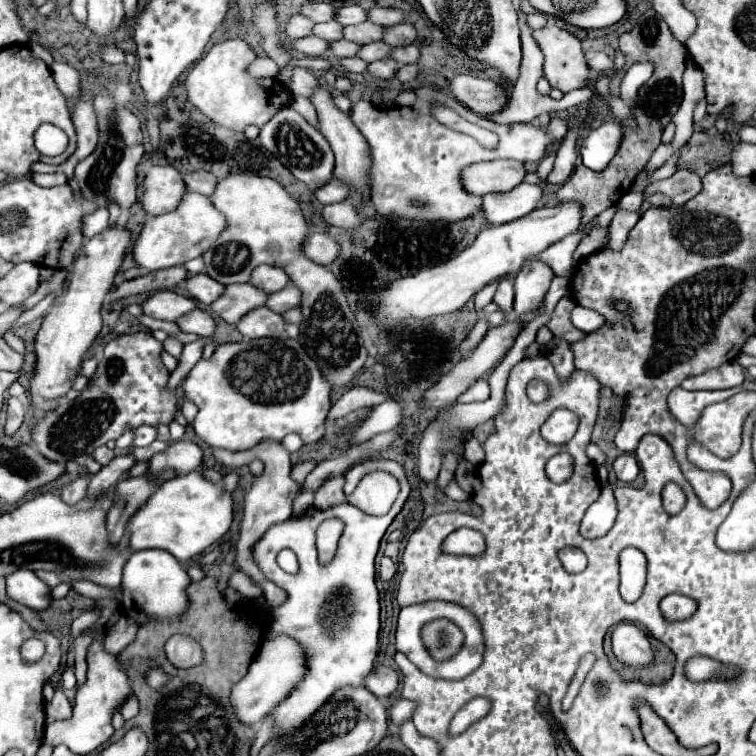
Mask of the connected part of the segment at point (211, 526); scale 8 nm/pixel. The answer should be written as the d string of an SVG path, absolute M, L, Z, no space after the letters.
M194 470L188 476L178 476L164 482L164 486L160 486L148 498L148 502L128 522L128 544L132 544L134 552L146 548L162 548L184 564L186 560L192 560L216 544L230 530L232 520L232 494L210 482L206 476L202 476L200 470Z

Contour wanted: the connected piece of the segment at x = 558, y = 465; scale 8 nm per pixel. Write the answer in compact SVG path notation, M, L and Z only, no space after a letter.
M566 452L556 454L546 464L547 476L555 483L563 483L573 473L573 458Z

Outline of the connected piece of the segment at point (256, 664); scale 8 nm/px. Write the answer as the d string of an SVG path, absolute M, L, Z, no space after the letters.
M280 636L276 640L264 642L254 654L248 674L238 684L234 684L230 692L230 704L234 708L236 720L248 726L254 726L260 720L264 720L264 716L272 712L272 708L280 700L284 700L288 692L292 692L292 688L296 688L300 676L304 676L304 662L300 646L294 640L288 640L288 636Z

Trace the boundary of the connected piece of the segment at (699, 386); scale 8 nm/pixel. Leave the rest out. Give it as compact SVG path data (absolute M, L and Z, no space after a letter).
M726 362L720 368L708 370L700 376L690 376L682 382L684 390L722 390L734 388L744 382L746 374L738 362Z

